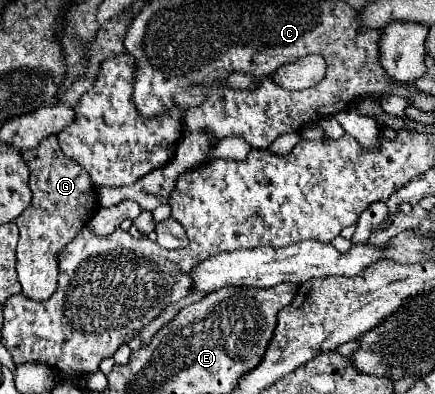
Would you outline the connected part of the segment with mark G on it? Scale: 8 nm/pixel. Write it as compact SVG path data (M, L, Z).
M52 135L44 139L38 147L22 151L30 167L28 187L32 191L32 201L22 215L18 215L16 225L20 229L20 241L16 249L18 257L18 281L22 285L22 295L34 301L46 301L56 291L58 279L58 251L74 239L84 223L98 211L98 195L90 183L84 167L68 159L58 147L58 139Z

